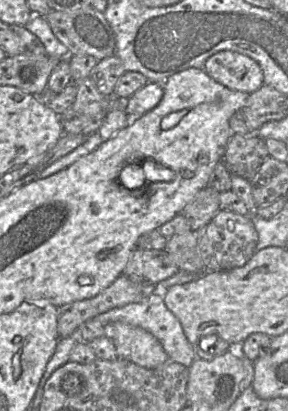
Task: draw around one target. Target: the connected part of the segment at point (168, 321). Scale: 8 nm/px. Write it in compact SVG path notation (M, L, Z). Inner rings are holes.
M156 292L138 303L130 303L122 307L113 308L96 316L94 319L99 321L103 326L112 324L114 322L124 322L150 332L162 344L169 357L169 361L180 363L189 368L196 359L194 347L187 340L180 321L166 307L162 292Z

